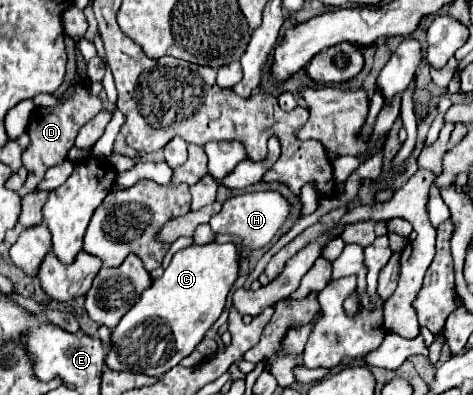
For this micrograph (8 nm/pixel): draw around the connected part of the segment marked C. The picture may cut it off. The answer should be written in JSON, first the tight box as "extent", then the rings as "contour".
{"extent":[106,243,240,377],"contour":[[[234,243],[190,245],[178,251],[164,275],[140,295],[138,303],[112,329],[112,349],[106,355],[106,365],[114,371],[142,373],[160,377],[188,357],[202,341],[212,323],[220,317],[226,305],[228,289],[238,275],[240,255]]]}

